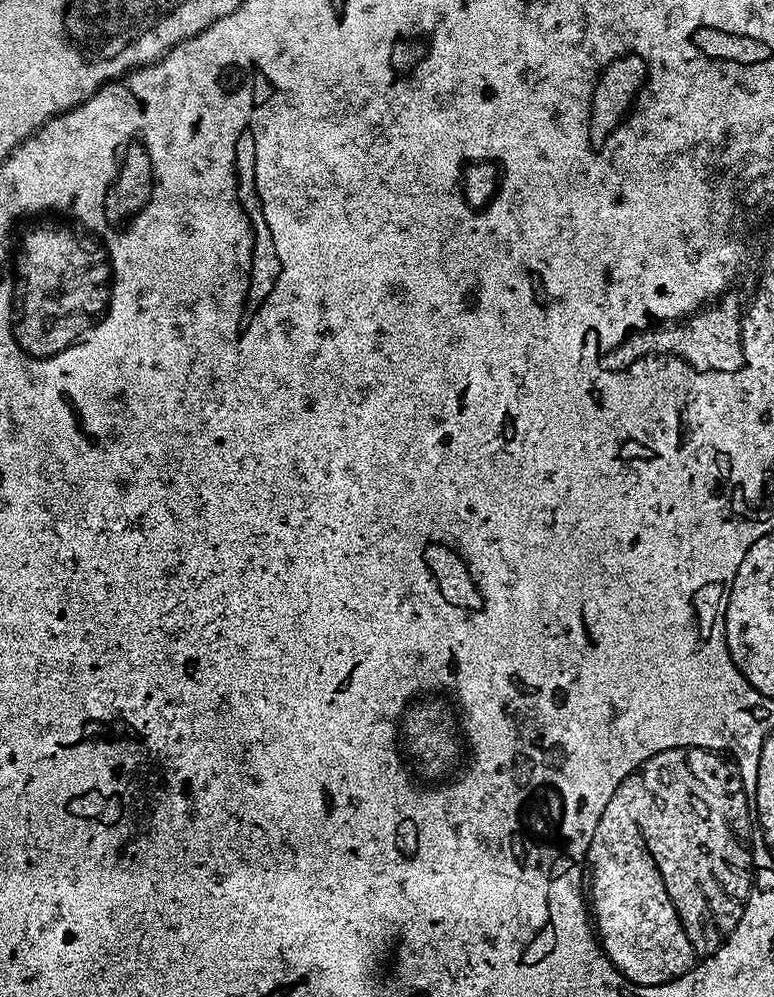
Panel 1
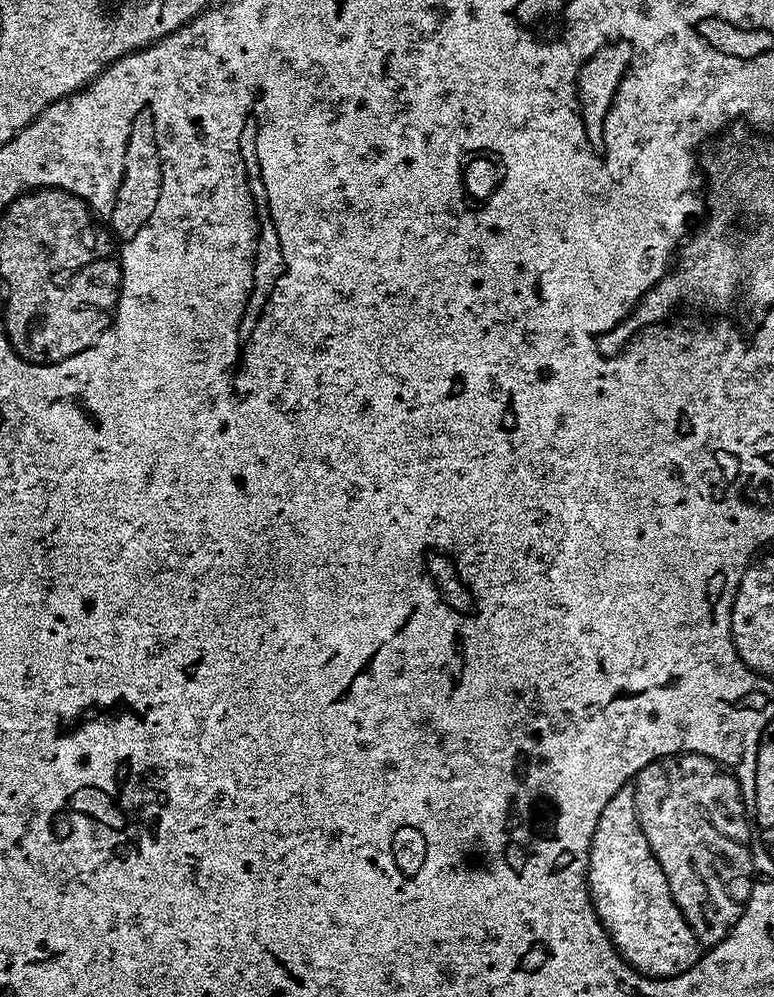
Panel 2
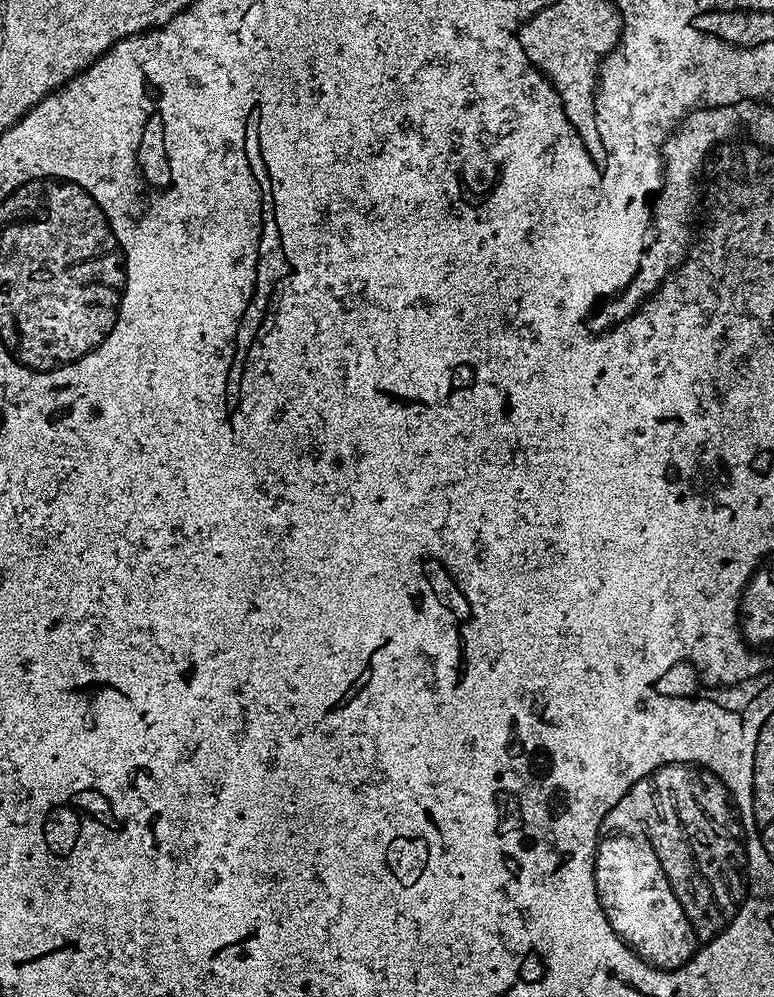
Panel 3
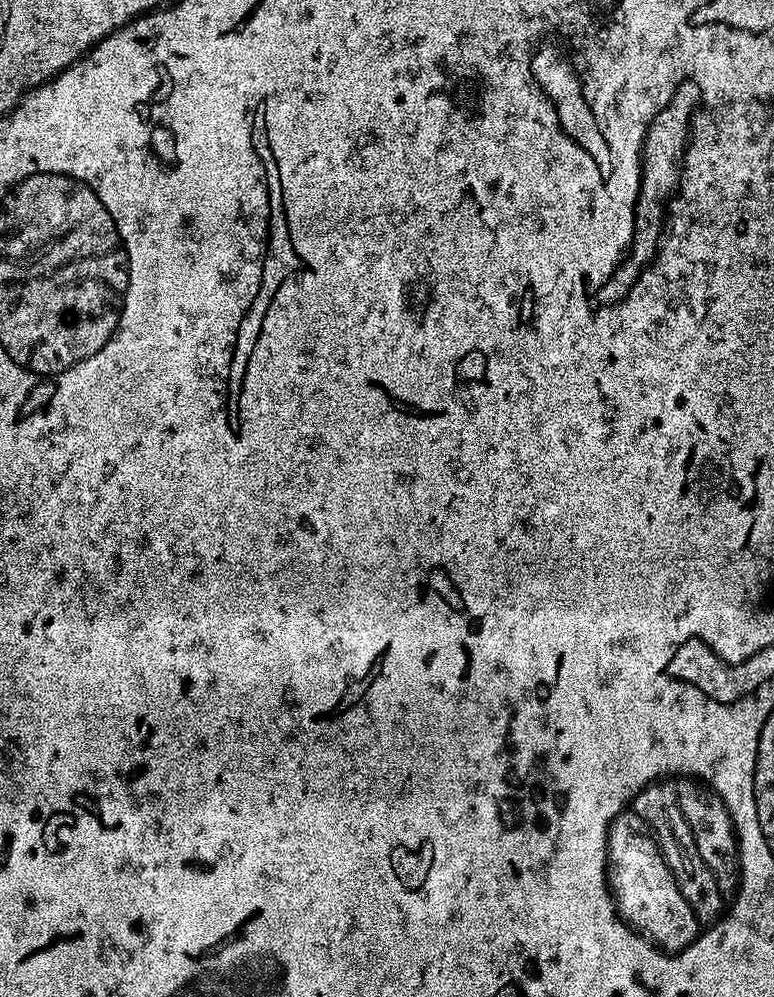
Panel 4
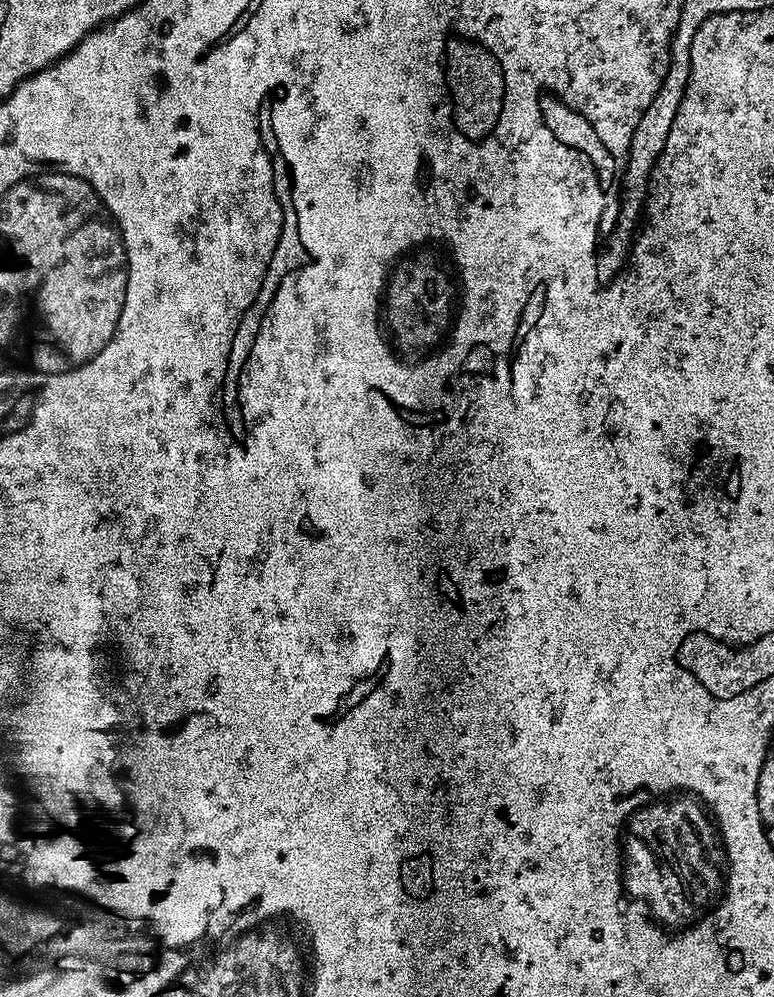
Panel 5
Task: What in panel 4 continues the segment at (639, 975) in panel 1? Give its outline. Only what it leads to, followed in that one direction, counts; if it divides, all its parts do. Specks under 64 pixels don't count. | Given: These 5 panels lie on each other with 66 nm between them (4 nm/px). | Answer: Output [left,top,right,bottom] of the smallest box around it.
[607,816,702,954]

